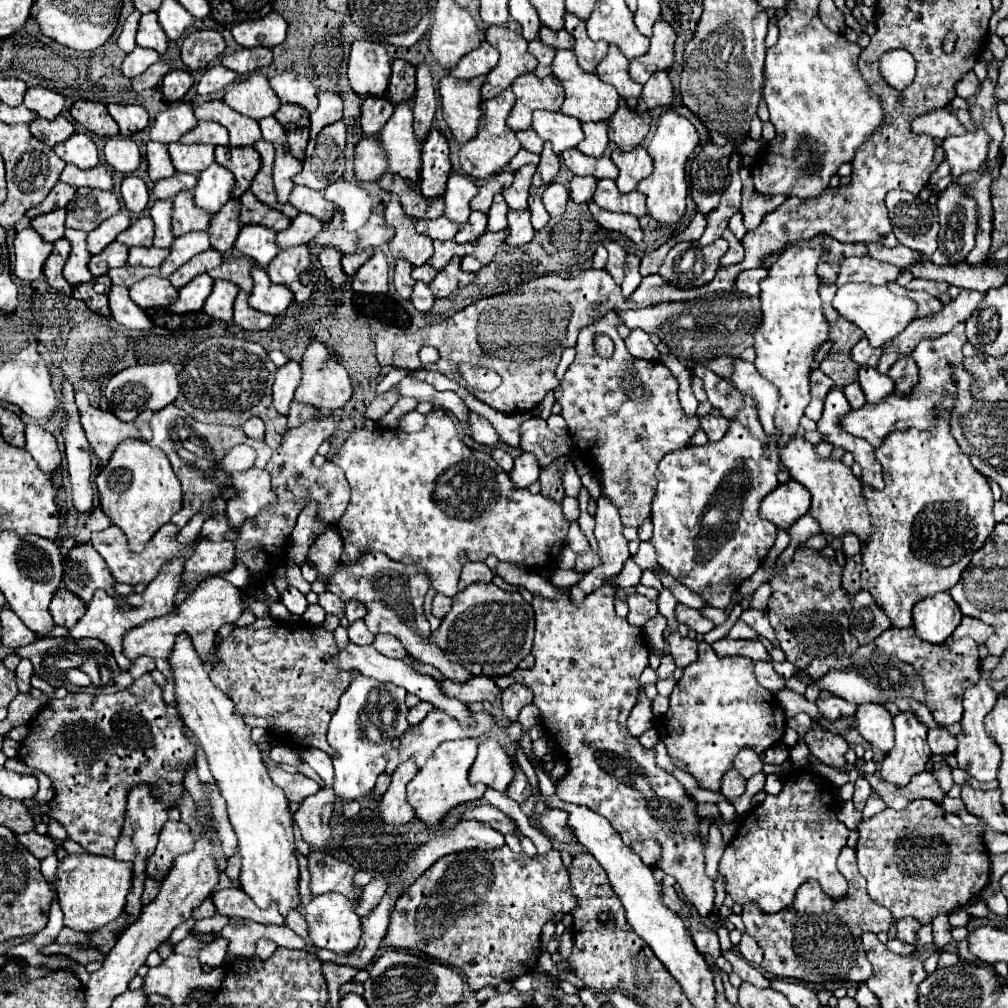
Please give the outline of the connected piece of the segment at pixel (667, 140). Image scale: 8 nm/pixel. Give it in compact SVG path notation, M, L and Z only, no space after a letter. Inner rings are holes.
M671 107L659 115L655 135L647 147L647 153L653 157L655 167L653 173L637 185L637 191L647 195L647 213L661 223L677 223L685 213L685 197L687 197L687 181L685 181L685 165L693 149L697 147L699 137L691 121L677 115Z

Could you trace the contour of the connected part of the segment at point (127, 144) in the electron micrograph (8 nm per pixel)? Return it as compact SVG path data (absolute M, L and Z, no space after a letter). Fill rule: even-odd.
M115 135L111 137L107 143L105 143L105 159L107 163L119 171L119 173L131 173L139 167L139 159L141 159L141 153L139 153L139 147L135 141L131 141L129 137L121 137L121 135Z

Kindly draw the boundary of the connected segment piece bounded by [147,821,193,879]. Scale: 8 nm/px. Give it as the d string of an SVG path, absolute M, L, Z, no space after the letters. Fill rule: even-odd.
M167 821L163 831L159 833L159 843L147 859L147 875L155 879L163 879L179 853L187 853L193 849L193 833L189 825L183 821Z

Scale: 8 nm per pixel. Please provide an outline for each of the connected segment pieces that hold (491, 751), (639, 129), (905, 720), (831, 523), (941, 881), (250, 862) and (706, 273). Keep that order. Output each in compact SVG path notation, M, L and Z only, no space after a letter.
M493 737L479 741L479 753L469 771L469 781L485 783L487 787L505 791L511 779L513 779L513 767L507 749Z
M621 99L619 109L609 119L607 125L609 125L609 139L623 151L631 151L645 139L651 125L651 115L649 113L639 115L627 109L627 105Z
M899 713L893 717L895 747L885 755L881 763L881 777L897 787L909 783L915 773L925 769L931 757L927 747L927 727L913 713Z
M801 433L793 435L787 443L779 445L779 453L781 453L781 463L789 471L791 479L799 481L809 489L813 497L809 513L819 521L823 533L833 533L835 537L839 537L845 531L853 531L861 541L867 539L871 531L869 513L863 505L861 481L853 475L851 467L847 467L841 459L821 457L815 451L815 445L809 443Z
M915 799L903 811L883 809L871 819L863 819L857 827L857 863L859 873L867 879L869 897L887 907L895 919L913 917L919 923L931 923L937 911L953 913L965 907L969 901L977 899L981 889L989 883L989 853L983 845L981 827L961 827L955 829L943 819L941 805L929 799Z
M179 635L169 663L175 677L179 717L199 739L203 751L207 753L209 769L219 783L221 797L227 801L229 821L239 841L241 889L255 901L259 909L265 909L277 901L279 911L285 917L289 909L295 909L299 903L299 863L295 857L289 801L271 781L269 771L263 765L261 751L251 741L251 727L243 723L233 701L211 683L209 673L187 635Z
M717 239L711 245L699 243L677 243L665 263L659 269L659 275L677 287L699 287L709 283L719 269L721 257L727 253L727 241Z

